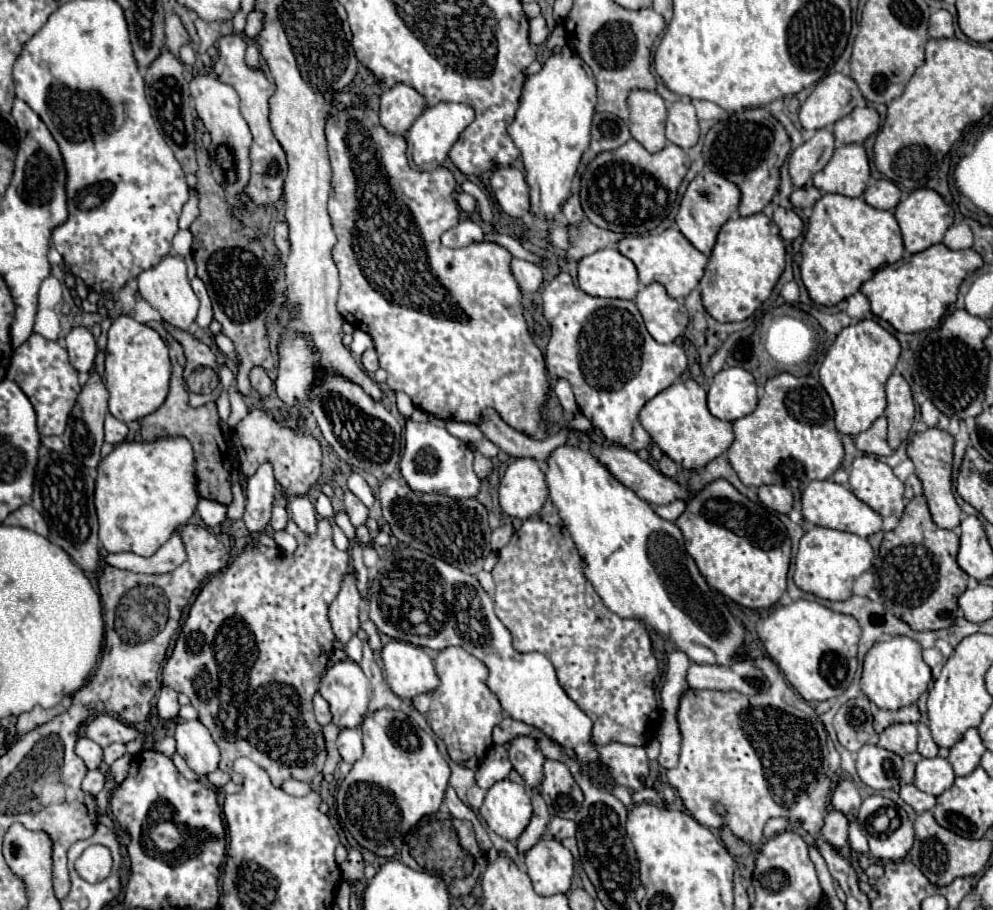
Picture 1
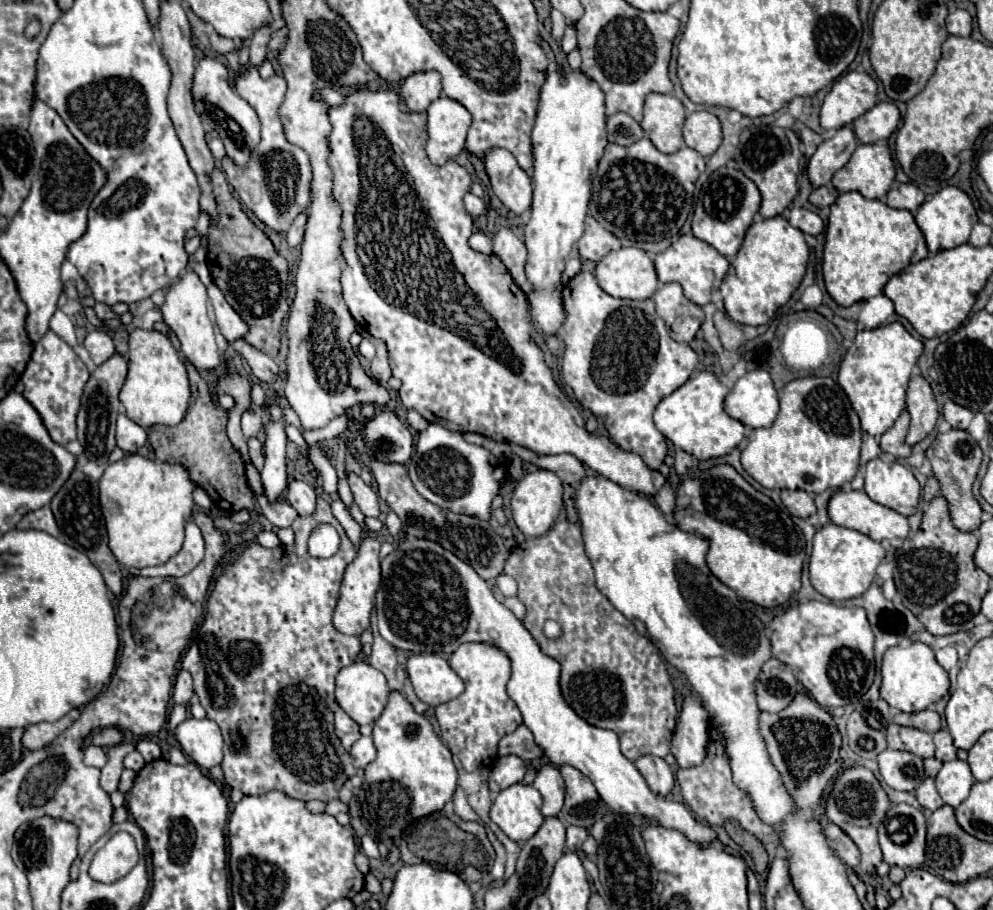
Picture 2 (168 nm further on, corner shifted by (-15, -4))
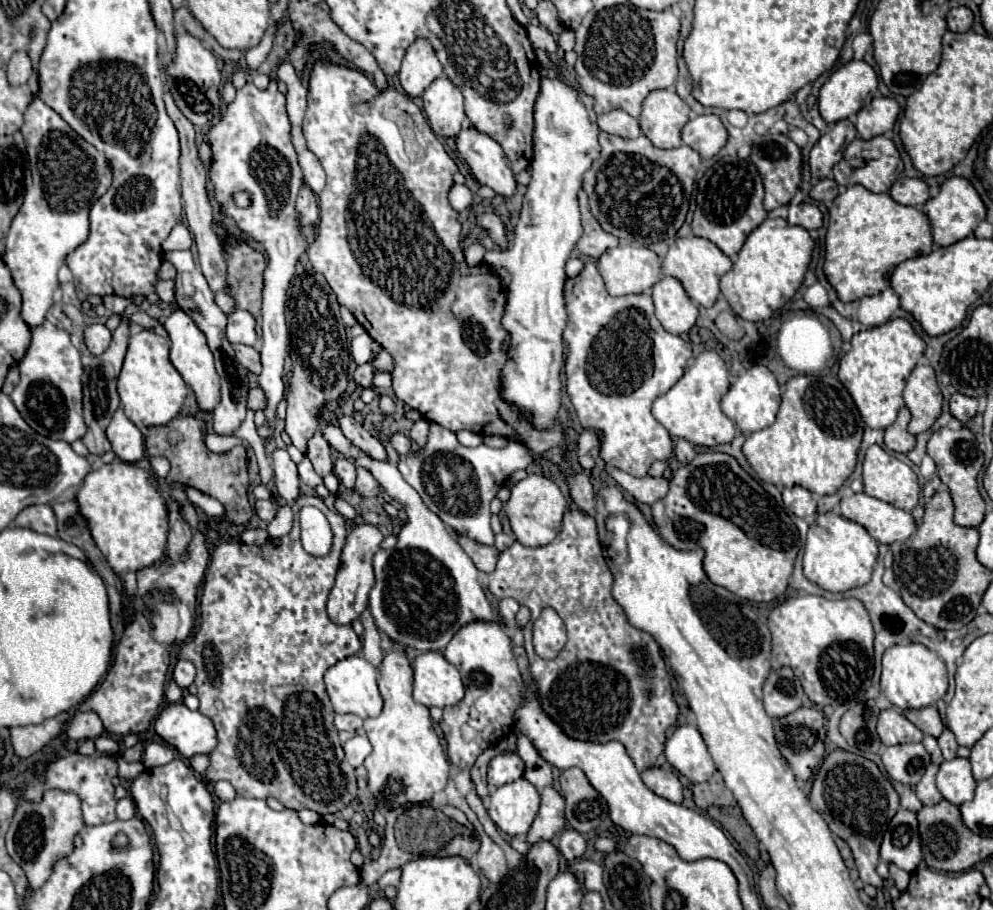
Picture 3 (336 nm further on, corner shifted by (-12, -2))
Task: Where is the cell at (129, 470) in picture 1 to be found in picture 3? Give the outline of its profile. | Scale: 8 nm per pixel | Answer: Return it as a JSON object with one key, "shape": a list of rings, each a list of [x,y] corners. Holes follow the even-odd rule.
{"shape":[[[113,460],[111,464],[105,464],[85,476],[85,482],[81,490],[75,494],[75,500],[79,504],[79,514],[87,520],[91,536],[105,556],[107,564],[115,574],[125,574],[125,572],[137,572],[147,566],[153,566],[159,562],[165,554],[167,546],[167,508],[165,508],[165,498],[163,494],[155,488],[155,480],[143,472],[135,464],[127,464],[121,460]]]}

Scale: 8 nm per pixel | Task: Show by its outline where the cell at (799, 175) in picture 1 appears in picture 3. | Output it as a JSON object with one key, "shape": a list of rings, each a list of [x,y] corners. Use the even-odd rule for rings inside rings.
{"shape":[[[839,120],[829,132],[825,132],[811,150],[809,166],[813,178],[829,178],[831,168],[841,160],[845,146],[855,138],[857,130],[851,120]]]}

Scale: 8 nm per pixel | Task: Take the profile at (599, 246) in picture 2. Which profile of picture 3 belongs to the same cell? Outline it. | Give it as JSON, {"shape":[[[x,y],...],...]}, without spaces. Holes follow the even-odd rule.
{"shape":[[[579,192],[579,206],[581,206],[581,220],[583,220],[583,236],[577,242],[577,250],[585,256],[599,258],[605,250],[617,246],[617,238],[601,228],[597,218],[589,212],[587,194]]]}

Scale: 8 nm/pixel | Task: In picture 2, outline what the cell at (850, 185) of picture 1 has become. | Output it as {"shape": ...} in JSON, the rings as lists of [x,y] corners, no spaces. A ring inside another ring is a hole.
{"shape":[[[860,144],[850,162],[832,176],[838,192],[860,192],[868,200],[886,196],[894,180],[894,162],[886,144]]]}

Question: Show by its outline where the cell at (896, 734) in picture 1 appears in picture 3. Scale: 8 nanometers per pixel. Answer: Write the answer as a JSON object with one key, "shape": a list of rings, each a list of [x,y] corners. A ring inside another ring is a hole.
{"shape":[[[895,708],[881,710],[879,720],[877,720],[877,734],[885,746],[923,740],[923,732]]]}

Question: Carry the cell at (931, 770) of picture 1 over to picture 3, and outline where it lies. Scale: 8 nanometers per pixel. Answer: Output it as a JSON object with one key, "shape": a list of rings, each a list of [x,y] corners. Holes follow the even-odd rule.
{"shape":[[[953,758],[943,762],[937,772],[937,790],[943,794],[945,800],[961,806],[969,802],[975,794],[975,780],[971,774],[971,764],[967,758]]]}

